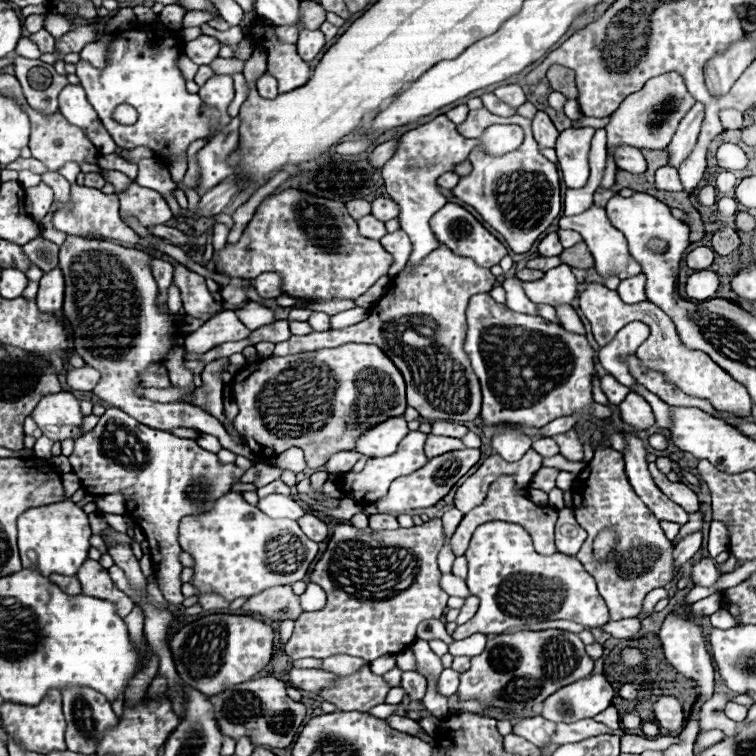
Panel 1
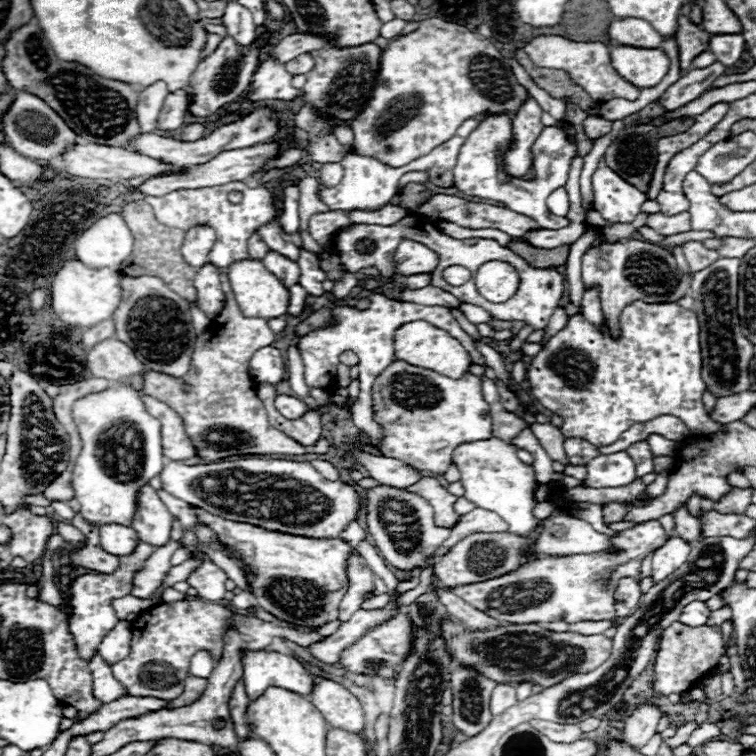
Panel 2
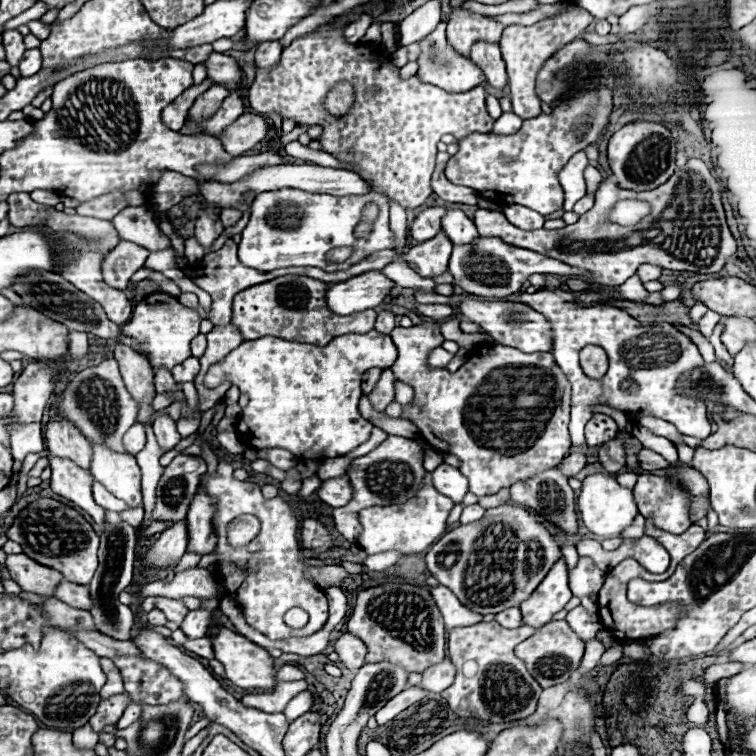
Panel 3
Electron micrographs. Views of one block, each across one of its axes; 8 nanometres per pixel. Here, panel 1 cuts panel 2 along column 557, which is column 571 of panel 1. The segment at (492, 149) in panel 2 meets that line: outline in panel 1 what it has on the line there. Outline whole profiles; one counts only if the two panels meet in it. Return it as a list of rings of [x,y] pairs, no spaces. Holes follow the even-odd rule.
[[[566,128],[556,142],[558,162],[568,188],[584,188],[588,182],[588,152],[594,128]],[[588,208],[586,212],[578,214],[578,216],[562,216],[560,218],[560,228],[562,230],[576,230],[582,234],[588,250],[592,252],[594,260],[596,260],[596,270],[598,274],[614,274],[618,278],[630,278],[632,274],[640,274],[642,268],[638,266],[638,262],[634,262],[634,258],[628,254],[628,244],[626,238],[614,228],[610,226],[610,220],[606,216],[604,208]]]

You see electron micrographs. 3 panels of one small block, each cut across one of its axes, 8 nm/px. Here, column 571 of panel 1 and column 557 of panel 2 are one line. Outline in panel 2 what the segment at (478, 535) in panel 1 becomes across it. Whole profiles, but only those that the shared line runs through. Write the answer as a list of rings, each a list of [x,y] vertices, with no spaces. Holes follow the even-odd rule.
[[[658,520],[640,522],[628,530],[612,536],[616,554],[570,554],[570,556],[544,556],[522,564],[522,568],[504,574],[502,578],[492,578],[486,582],[476,582],[468,586],[448,588],[456,596],[464,598],[474,608],[498,618],[498,622],[512,624],[538,624],[564,620],[570,624],[582,620],[612,620],[614,618],[614,592],[618,580],[634,578],[640,582],[640,564],[656,548],[660,548],[664,538],[664,528]]]

